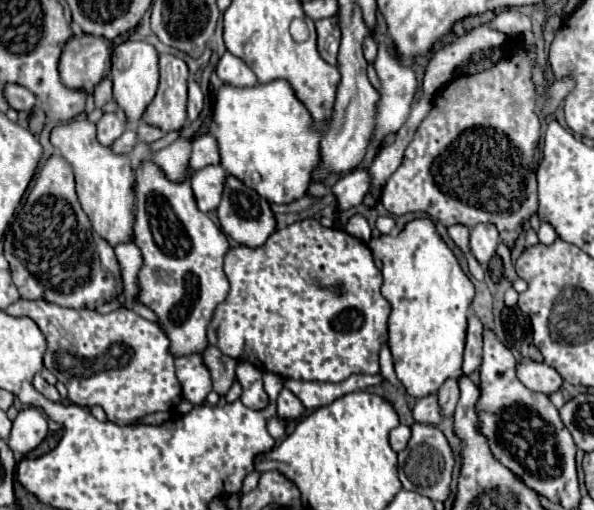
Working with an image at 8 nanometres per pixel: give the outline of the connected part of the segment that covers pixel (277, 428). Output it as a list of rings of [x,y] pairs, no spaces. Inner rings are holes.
[[[274,416],[274,418],[270,418],[268,420],[268,432],[272,434],[272,436],[276,436],[276,440],[280,440],[280,438],[284,438],[284,428],[286,428],[286,422],[282,420],[282,418],[278,418],[278,416]]]

